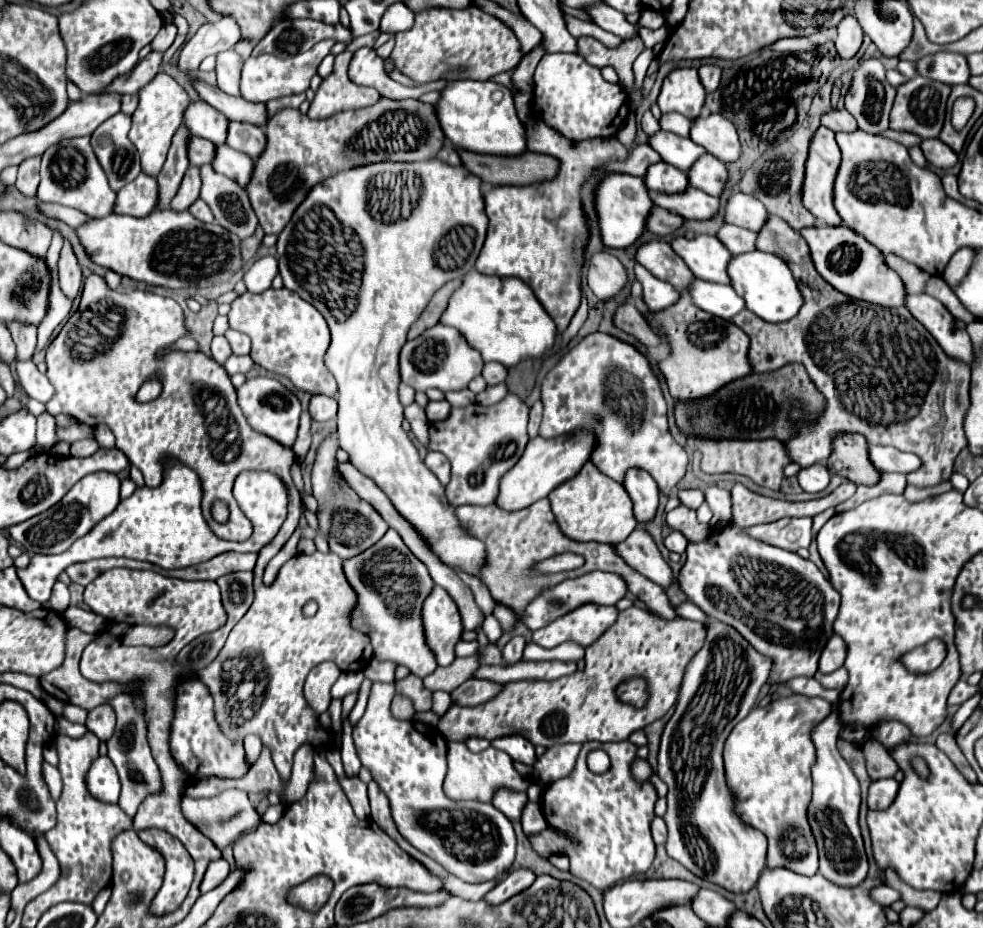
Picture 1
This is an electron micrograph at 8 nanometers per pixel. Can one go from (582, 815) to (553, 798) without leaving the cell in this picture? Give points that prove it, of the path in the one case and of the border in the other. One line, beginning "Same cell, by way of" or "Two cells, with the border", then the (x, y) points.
Same cell, by way of (580, 798)

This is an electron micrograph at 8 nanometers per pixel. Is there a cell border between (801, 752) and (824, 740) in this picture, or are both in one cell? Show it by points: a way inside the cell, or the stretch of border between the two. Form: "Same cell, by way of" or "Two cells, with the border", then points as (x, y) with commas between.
Two cells, with the border (811, 770), (811, 768), (815, 765), (817, 759), (817, 751), (811, 734), (814, 732), (815, 726), (818, 726), (819, 722), (823, 721)

